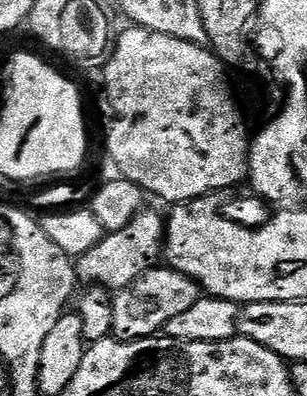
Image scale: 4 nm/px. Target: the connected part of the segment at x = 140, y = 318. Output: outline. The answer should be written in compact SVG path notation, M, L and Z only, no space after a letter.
M169 268L149 270L140 280L113 295L112 334L123 342L135 342L141 338L161 335L174 316L181 316L203 297L204 291L191 278Z

